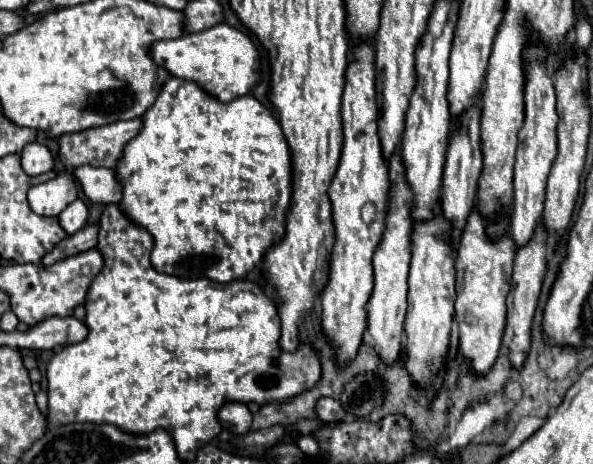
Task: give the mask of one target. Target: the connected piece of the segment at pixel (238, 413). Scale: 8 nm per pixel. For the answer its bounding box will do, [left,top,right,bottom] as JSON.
[218,402,252,434]

